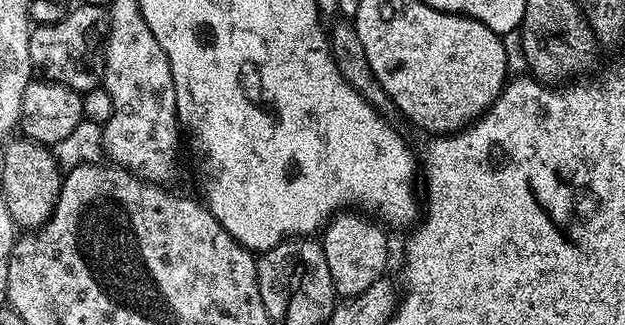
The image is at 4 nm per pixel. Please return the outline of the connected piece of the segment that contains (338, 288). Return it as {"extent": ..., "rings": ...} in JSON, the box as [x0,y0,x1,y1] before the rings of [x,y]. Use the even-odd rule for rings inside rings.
{"extent":[320,210,390,297],"rings":[[[339,210],[325,224],[320,235],[324,258],[328,260],[328,269],[332,273],[334,290],[342,297],[359,295],[379,283],[385,276],[382,274],[385,273],[386,262],[390,259],[390,239],[385,231],[387,228],[381,222],[373,223],[368,216],[357,215],[354,211],[357,210]]]}

